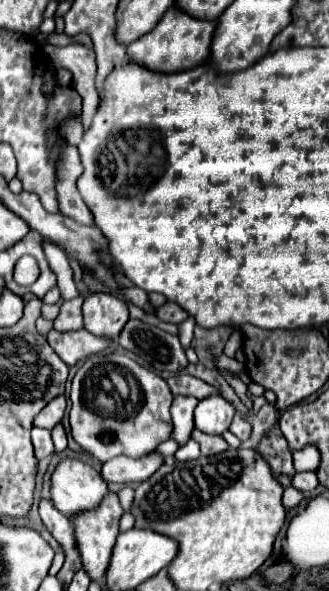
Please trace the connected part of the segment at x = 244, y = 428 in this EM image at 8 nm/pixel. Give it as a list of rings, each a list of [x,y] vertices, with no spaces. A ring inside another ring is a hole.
[[[236,414],[234,420],[232,420],[232,424],[230,424],[230,432],[236,434],[240,440],[248,440],[250,434],[252,434],[252,426],[240,414]]]

